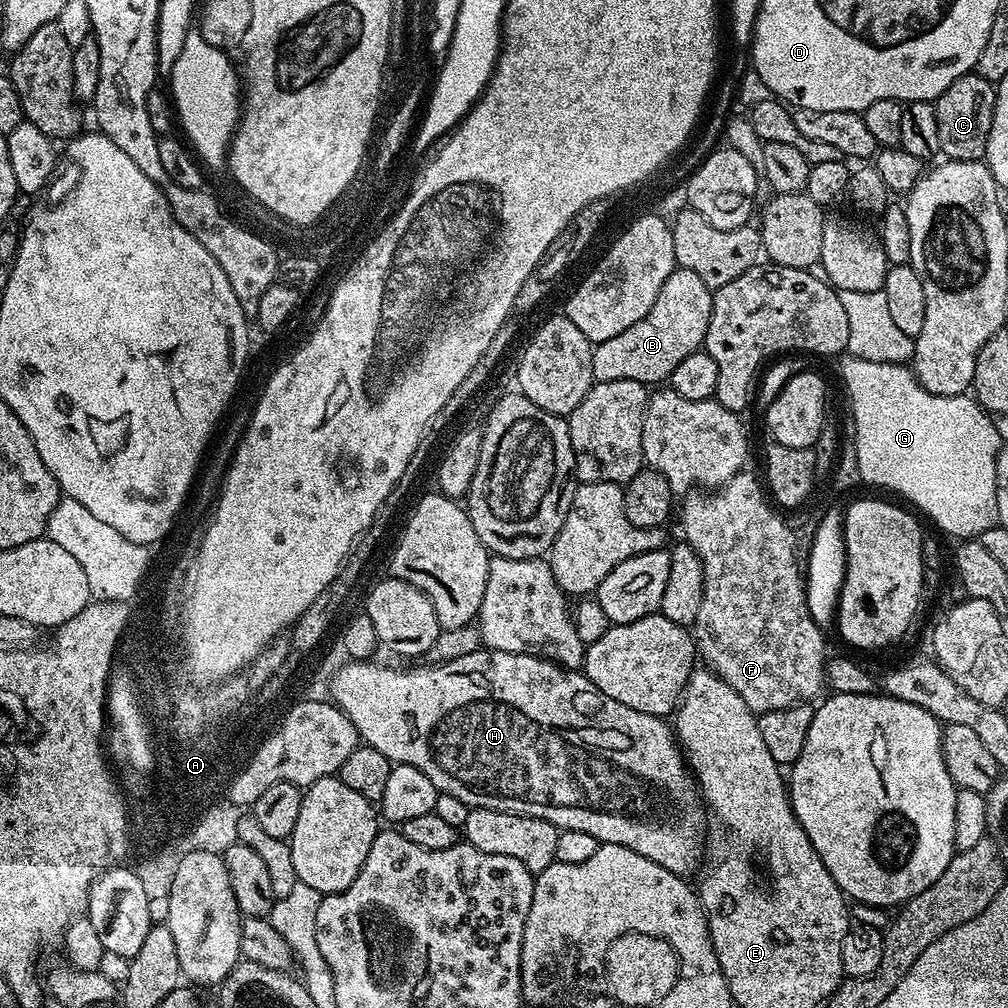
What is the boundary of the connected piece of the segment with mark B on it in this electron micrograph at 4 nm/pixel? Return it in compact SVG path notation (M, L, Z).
M676 267L670 278L662 282L662 290L658 290L658 298L654 298L654 306L650 306L646 318L622 330L622 334L614 334L614 338L606 338L606 342L593 347L593 381L633 380L645 386L663 385L674 366L678 366L686 354L701 351L710 326L712 293L713 289L708 288L698 274Z

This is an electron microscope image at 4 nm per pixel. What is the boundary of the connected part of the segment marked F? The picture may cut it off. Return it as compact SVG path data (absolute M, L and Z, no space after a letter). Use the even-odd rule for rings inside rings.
M742 470L707 494L683 497L684 509L680 512L683 539L698 554L704 571L702 606L694 625L699 655L708 659L707 667L724 679L753 714L815 701L815 696L826 688L826 636L815 624L807 605L802 564L796 561L796 540L757 480L748 470Z

